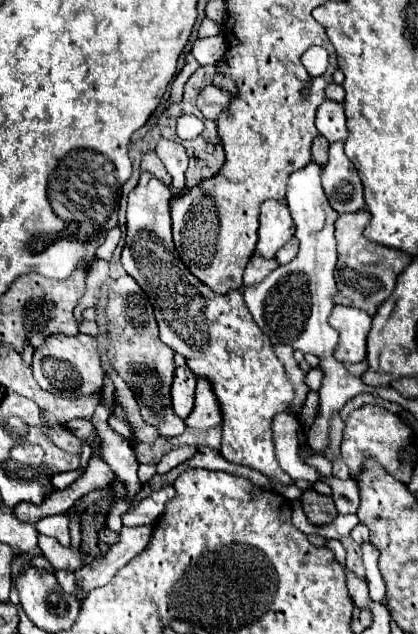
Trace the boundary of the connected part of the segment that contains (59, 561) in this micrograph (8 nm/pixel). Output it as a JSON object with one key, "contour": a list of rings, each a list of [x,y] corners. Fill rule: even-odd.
{"contour":[[[39,536],[39,548],[43,550],[45,558],[53,564],[55,570],[77,572],[85,566],[85,555],[79,552],[79,548],[63,548],[47,536]]]}

